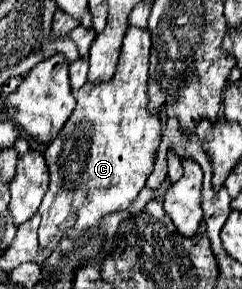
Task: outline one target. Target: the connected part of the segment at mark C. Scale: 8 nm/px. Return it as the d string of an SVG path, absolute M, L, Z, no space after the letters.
M128 27L124 35L124 45L118 61L118 69L114 77L106 83L86 83L84 87L74 91L76 97L76 109L66 121L66 127L58 133L58 137L48 145L44 151L48 169L50 169L50 185L48 191L40 203L38 213L42 215L40 221L40 247L44 249L50 237L60 233L58 225L74 213L76 225L68 229L64 235L70 239L78 239L82 231L94 229L100 225L102 217L124 211L128 205L138 197L140 189L146 183L146 175L150 175L150 167L154 167L154 155L160 145L160 117L158 113L148 113L148 57L150 57L150 31L148 29L138 29L138 27Z

